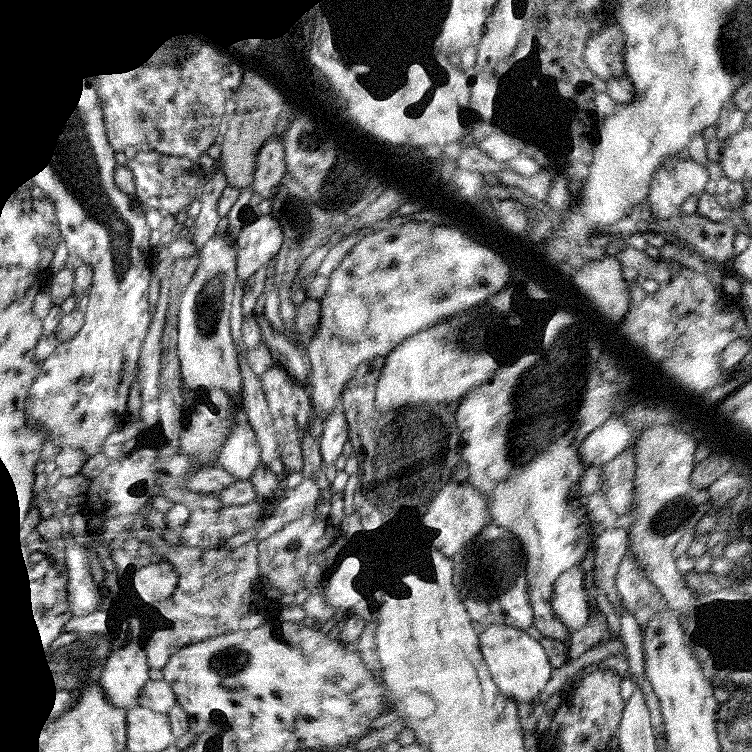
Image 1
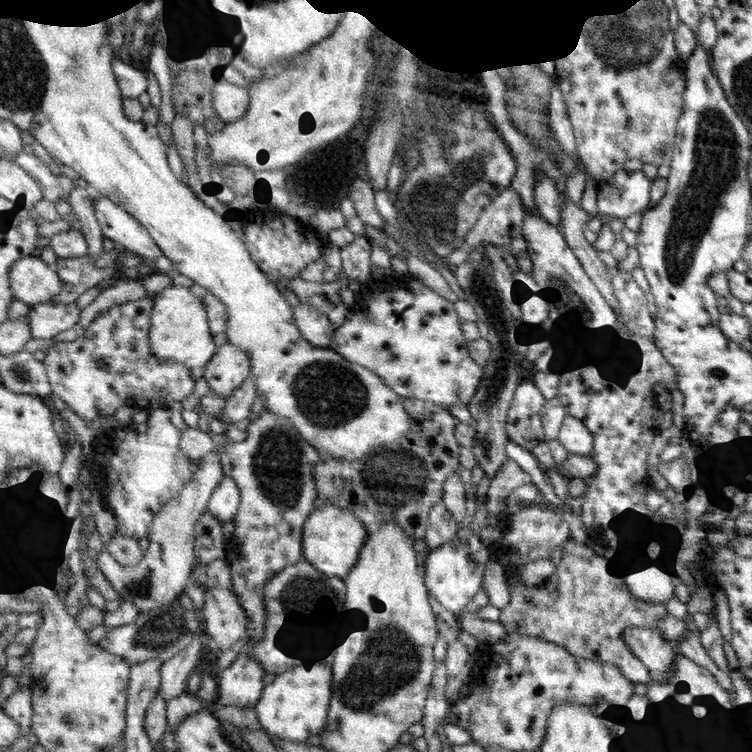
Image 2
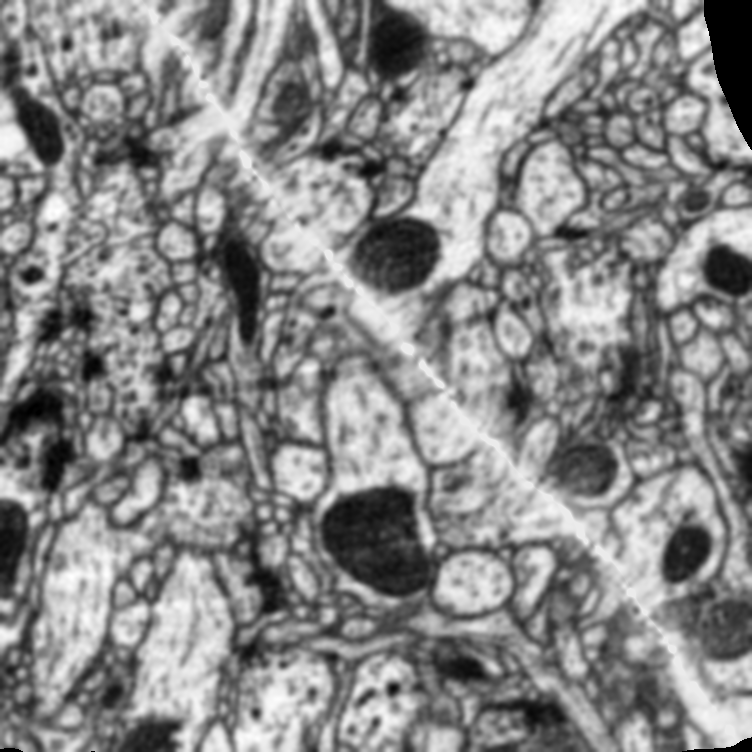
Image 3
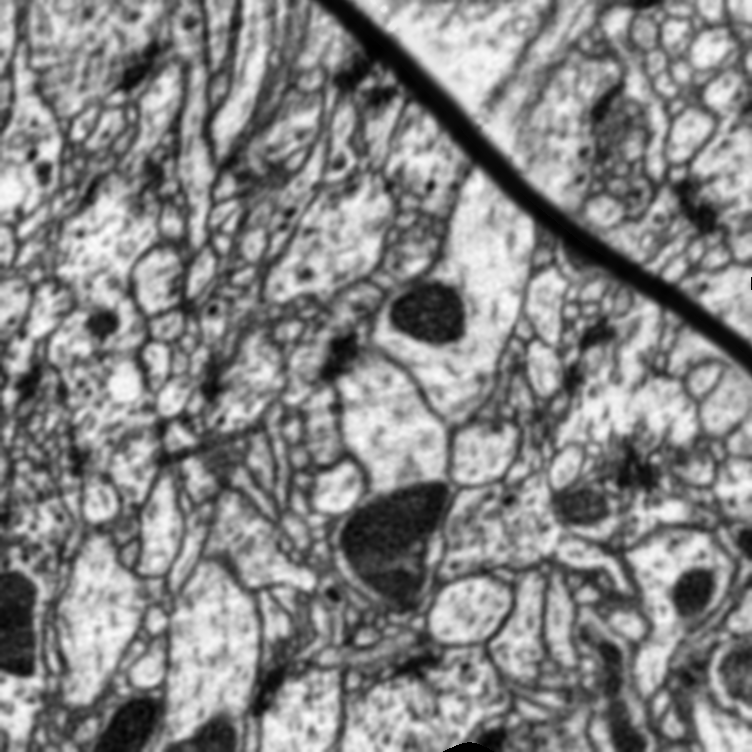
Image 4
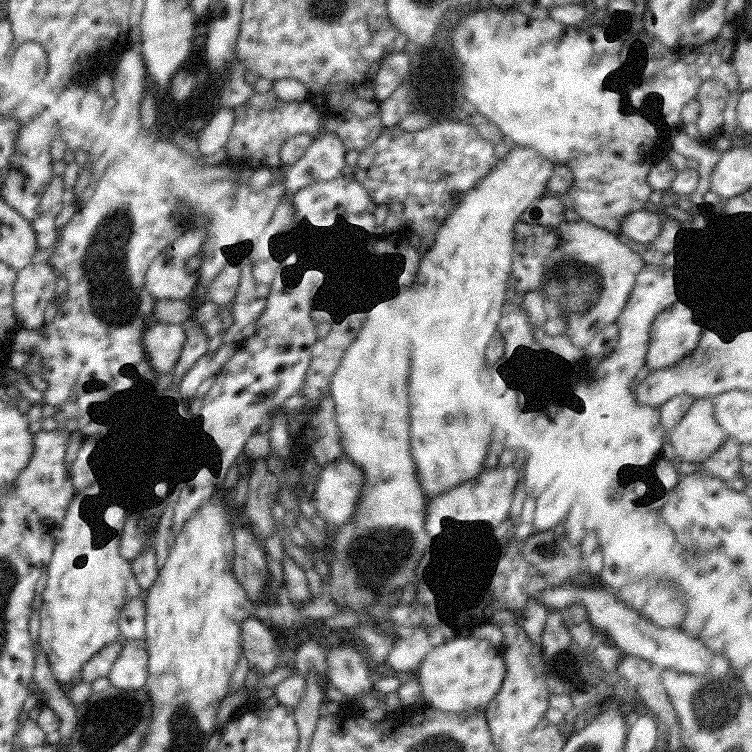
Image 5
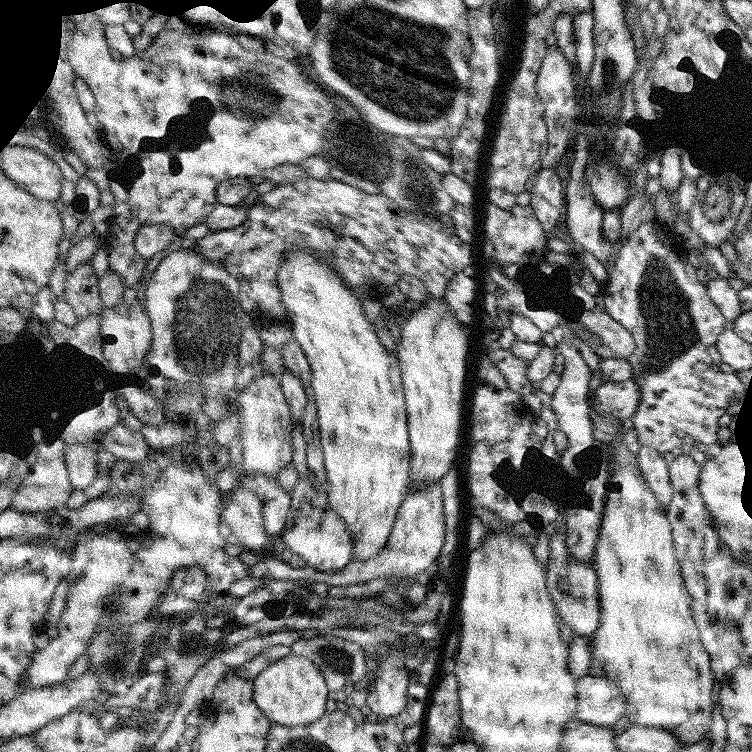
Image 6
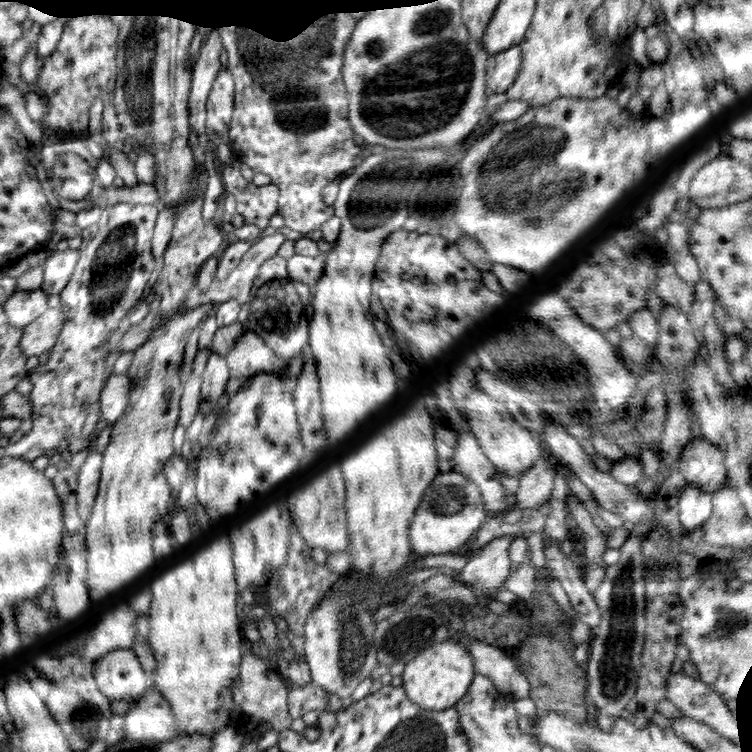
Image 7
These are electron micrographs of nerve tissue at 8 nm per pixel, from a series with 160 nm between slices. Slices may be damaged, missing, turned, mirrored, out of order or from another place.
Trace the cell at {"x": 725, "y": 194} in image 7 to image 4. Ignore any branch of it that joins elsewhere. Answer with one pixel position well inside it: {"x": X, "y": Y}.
{"x": 690, "y": 131}

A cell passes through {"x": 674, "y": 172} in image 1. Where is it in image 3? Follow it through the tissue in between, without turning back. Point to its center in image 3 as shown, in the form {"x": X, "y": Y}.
{"x": 575, "y": 89}

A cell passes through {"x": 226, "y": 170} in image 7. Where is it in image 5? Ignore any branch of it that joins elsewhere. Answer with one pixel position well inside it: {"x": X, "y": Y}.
{"x": 264, "y": 123}

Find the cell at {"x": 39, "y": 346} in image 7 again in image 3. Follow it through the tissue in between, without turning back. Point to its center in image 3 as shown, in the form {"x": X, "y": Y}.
{"x": 15, "y": 238}

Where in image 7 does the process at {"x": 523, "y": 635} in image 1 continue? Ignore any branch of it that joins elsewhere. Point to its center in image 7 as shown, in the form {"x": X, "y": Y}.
{"x": 441, "y": 676}

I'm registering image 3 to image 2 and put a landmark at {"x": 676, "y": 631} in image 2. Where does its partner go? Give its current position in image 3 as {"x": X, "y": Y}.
{"x": 78, "y": 508}

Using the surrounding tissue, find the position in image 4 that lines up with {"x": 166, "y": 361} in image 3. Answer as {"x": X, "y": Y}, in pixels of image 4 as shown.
{"x": 155, "y": 430}

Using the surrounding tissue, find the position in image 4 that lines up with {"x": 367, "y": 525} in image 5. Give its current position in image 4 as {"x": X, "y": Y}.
{"x": 393, "y": 493}

